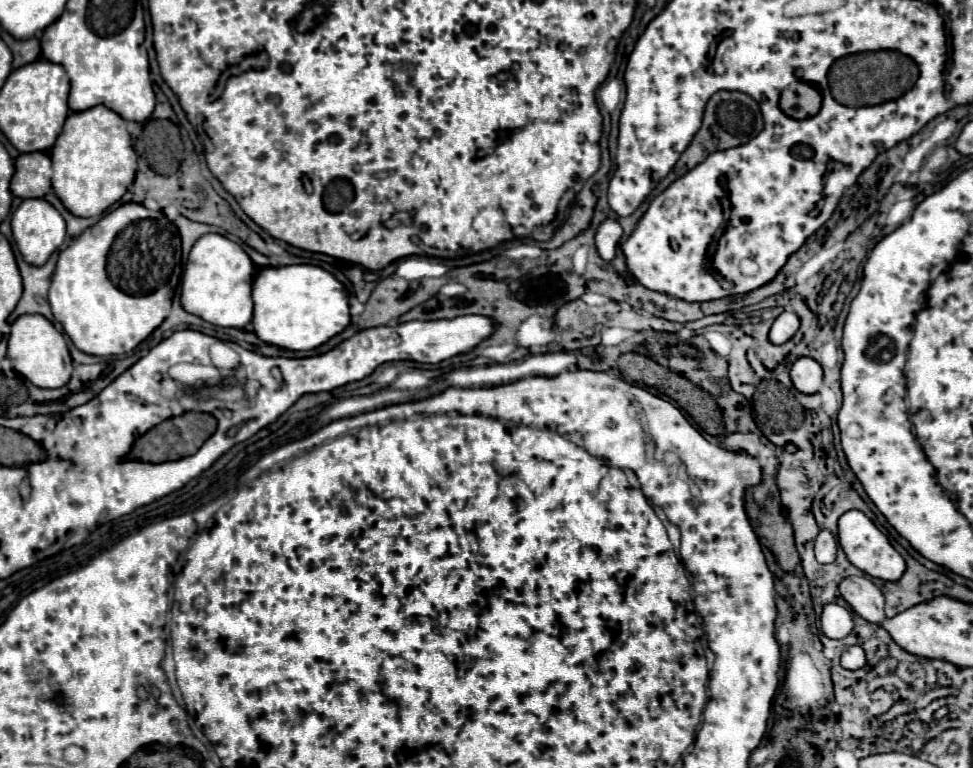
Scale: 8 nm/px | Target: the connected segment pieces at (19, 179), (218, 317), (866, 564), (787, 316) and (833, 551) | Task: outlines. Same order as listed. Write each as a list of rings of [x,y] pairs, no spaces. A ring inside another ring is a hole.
[[[25,153],[15,159],[11,193],[21,199],[45,197],[51,189],[51,159],[47,153]]]
[[[217,233],[203,235],[193,245],[189,261],[185,265],[181,283],[181,305],[187,313],[197,315],[211,325],[243,329],[253,317],[253,301],[251,301],[253,275],[255,275],[253,261],[235,241]]]
[[[851,509],[851,511],[843,513],[839,517],[837,539],[839,539],[839,545],[843,547],[847,559],[857,569],[865,571],[867,575],[879,577],[879,579],[885,579],[885,581],[895,581],[895,579],[899,579],[905,573],[905,561],[903,561],[903,557],[891,547],[891,543],[887,541],[887,537],[871,523],[871,519],[865,513],[861,513],[857,509]]]
[[[787,309],[775,319],[775,323],[769,331],[769,341],[773,345],[783,345],[785,341],[789,341],[795,335],[797,329],[799,329],[799,317],[791,309]]]
[[[821,529],[814,541],[816,559],[821,564],[829,564],[835,561],[837,555],[837,539],[828,530]]]

